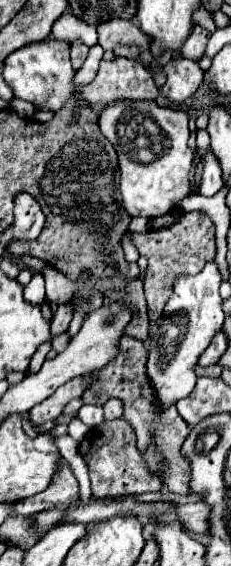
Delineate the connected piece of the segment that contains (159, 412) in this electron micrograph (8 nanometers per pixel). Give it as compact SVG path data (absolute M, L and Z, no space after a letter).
M123 335L119 347L121 347L119 357L113 363L109 363L107 367L93 373L97 377L97 381L83 393L83 403L103 405L111 397L121 399L123 401L123 419L135 429L137 447L141 447L141 453L145 453L147 443L151 441L159 447L161 455L165 457L165 465L163 465L165 471L163 473L167 473L167 475L163 475L163 479L165 479L167 490L179 493L179 495L189 495L191 491L187 491L187 487L183 487L183 483L187 483L187 477L185 477L187 475L187 461L179 453L183 439L187 439L187 435L189 435L189 425L177 413L175 405L159 407L159 401L155 399L157 397L155 389L151 387L151 379L147 375L147 349L143 347L143 343Z

